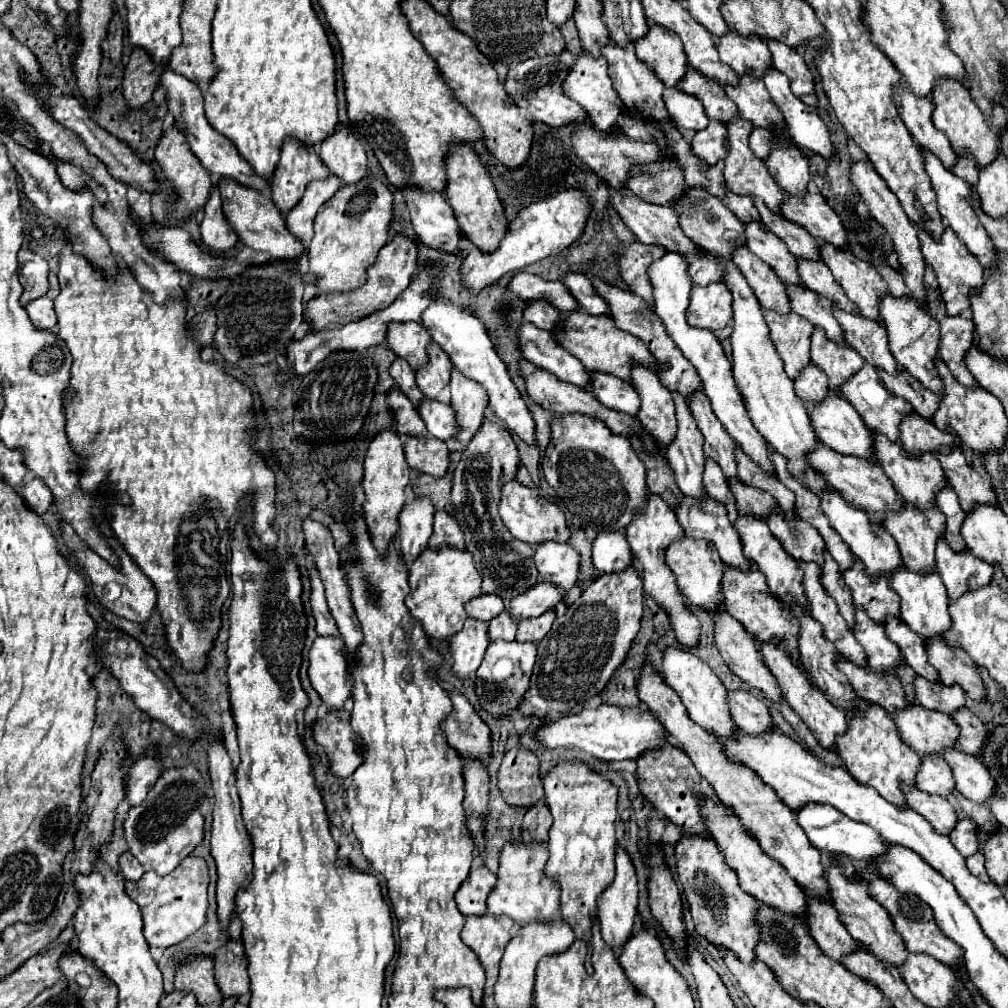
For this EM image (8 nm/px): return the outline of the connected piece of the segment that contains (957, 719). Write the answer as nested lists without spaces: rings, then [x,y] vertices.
[[[966,707],[954,711],[952,719],[960,727],[960,735],[956,739],[958,741],[956,749],[962,753],[978,755],[978,747],[982,747],[982,735],[986,735],[984,723]]]

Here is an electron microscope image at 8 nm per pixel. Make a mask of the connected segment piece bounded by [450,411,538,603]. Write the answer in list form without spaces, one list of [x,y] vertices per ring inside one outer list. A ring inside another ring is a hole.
[[[488,411],[480,431],[472,437],[452,475],[452,507],[454,517],[464,533],[466,549],[474,557],[474,565],[482,575],[482,591],[502,597],[506,603],[538,583],[530,545],[514,539],[498,515],[500,487],[506,479],[514,479],[520,465],[516,443],[510,431]]]

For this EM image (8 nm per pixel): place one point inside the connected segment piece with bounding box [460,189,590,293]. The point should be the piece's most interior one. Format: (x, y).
(542, 229)

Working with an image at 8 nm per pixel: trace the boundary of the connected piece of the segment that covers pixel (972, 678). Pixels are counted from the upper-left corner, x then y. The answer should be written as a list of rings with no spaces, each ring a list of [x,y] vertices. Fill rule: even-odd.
[[[942,637],[926,639],[928,663],[940,673],[942,683],[960,685],[972,699],[984,699],[986,691],[982,679],[978,675],[976,663],[962,651],[962,647],[954,647],[944,643]]]

